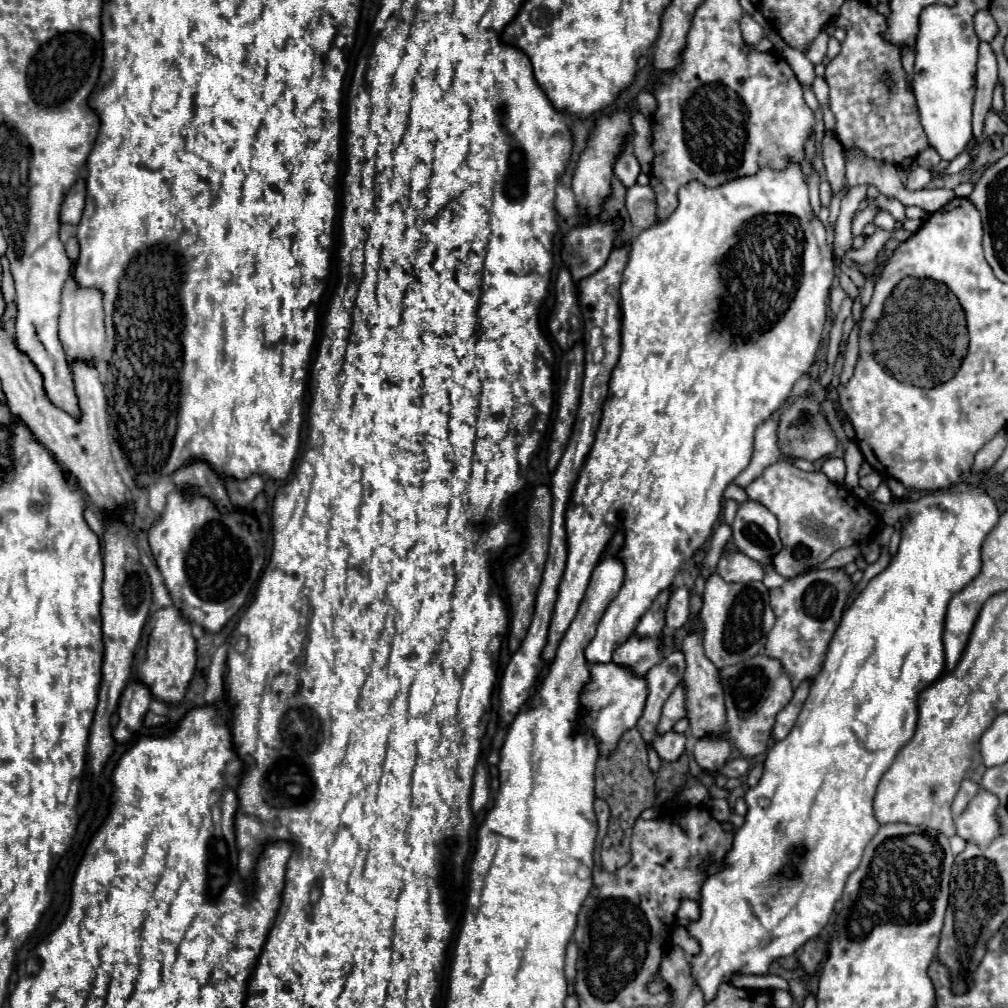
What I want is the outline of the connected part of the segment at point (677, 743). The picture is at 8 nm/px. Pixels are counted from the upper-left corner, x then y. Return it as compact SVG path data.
M664 732L664 734L656 734L652 746L656 748L658 756L662 760L678 760L678 756L684 752L684 746L686 746L686 736L684 734L678 734L678 732Z

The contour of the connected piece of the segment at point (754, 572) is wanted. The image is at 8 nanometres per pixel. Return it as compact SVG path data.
M724 552L716 566L716 574L726 582L752 582L762 580L764 568L742 552Z

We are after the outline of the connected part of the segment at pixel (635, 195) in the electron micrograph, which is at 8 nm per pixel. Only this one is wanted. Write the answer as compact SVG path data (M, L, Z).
M634 184L626 194L626 208L636 228L650 228L656 220L656 200L650 186Z

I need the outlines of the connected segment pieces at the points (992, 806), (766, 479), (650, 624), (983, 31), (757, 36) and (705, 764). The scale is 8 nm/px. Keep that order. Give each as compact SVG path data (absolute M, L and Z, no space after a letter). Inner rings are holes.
M980 790L968 804L968 808L954 818L956 834L978 846L988 846L996 836L1000 836L996 820L998 798L986 790Z
M788 462L770 464L750 486L746 486L746 494L750 500L764 504L780 522L780 538L782 538L784 548L780 554L772 558L772 566L776 568L778 574L786 578L794 578L796 574L802 574L808 568L822 564L836 550L856 544L862 536L872 532L872 526L874 528L878 526L878 516L870 510L866 502L856 500L856 496L848 488L830 482L824 472L802 472Z
M664 590L656 596L650 610L640 618L636 626L636 636L648 636L648 638L664 636L664 612L666 612L666 602L670 594L672 590Z
M988 10L976 12L976 16L974 16L974 30L976 30L978 38L986 40L986 42L990 42L996 36L998 28L996 28L996 22L992 20L992 14Z
M750 14L742 16L740 28L742 28L742 38L744 38L744 42L748 46L754 46L754 44L758 44L764 38L764 28Z
M698 740L694 746L696 762L702 770L718 770L730 756L730 740Z

